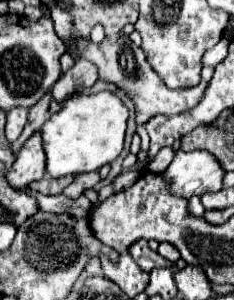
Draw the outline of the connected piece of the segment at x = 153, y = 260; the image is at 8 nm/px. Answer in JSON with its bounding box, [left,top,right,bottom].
[129,240,169,272]

